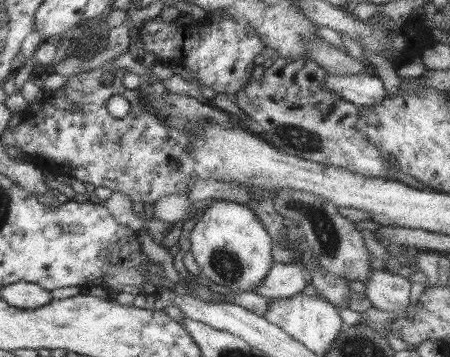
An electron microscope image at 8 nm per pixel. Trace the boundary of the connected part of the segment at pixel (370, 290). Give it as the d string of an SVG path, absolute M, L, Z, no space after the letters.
M372 269L364 281L364 294L371 306L386 312L402 312L408 305L408 278Z

